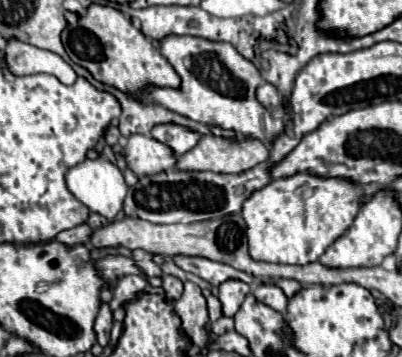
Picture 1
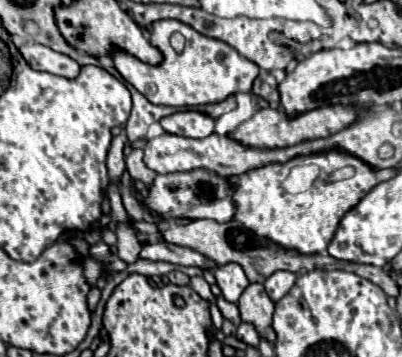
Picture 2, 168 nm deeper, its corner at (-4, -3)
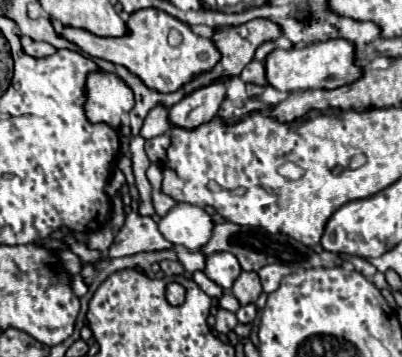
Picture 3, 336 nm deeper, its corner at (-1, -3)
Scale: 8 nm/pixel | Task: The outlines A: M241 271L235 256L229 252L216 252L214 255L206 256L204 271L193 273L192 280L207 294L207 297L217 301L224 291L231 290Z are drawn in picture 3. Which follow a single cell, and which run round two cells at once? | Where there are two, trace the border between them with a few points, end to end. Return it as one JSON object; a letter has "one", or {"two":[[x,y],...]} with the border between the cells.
{"A":{"two":[[204,271],[213,280],[223,291]]}}

